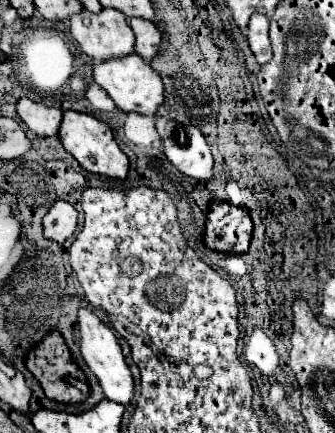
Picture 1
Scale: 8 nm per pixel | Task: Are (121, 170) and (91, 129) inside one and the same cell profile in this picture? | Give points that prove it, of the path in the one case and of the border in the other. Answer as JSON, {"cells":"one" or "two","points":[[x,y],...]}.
{"cells":"one","points":[[100,149]]}

